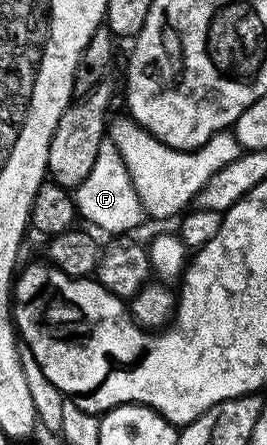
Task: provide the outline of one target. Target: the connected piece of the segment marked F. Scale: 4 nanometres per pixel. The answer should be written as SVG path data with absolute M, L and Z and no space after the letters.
M108 138L102 140L91 171L81 184L75 187L74 195L79 215L102 231L110 233L110 236L133 233L132 230L136 229L146 216L139 197L136 196L131 177L128 176L128 170L120 159L116 146Z

